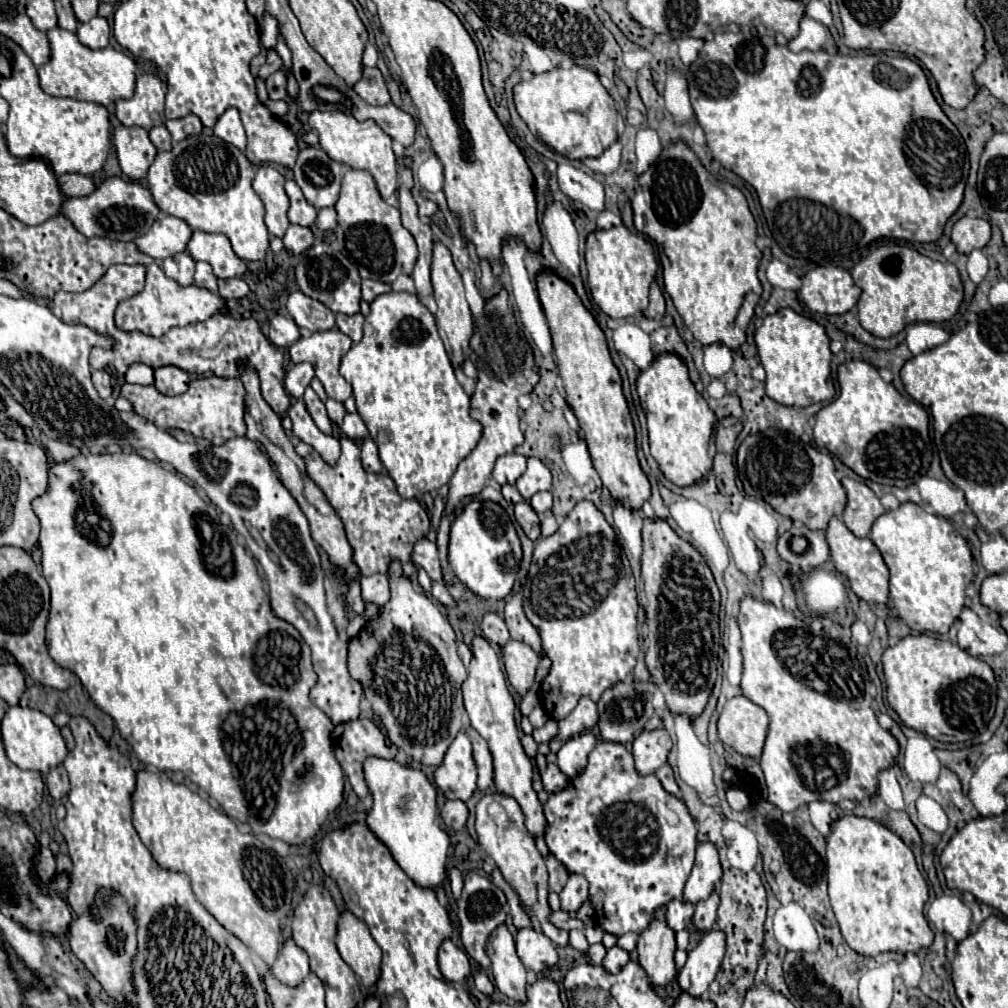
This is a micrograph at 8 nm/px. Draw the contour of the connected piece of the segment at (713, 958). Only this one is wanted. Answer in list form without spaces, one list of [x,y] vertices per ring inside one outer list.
[[[720,930],[706,932],[700,944],[688,952],[688,960],[678,974],[682,992],[690,996],[702,996],[712,984],[724,958],[724,934]]]

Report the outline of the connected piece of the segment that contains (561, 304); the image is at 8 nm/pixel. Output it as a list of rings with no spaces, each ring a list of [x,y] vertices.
[[[546,270],[538,276],[538,296],[552,332],[566,402],[578,418],[580,430],[584,432],[592,466],[602,480],[602,486],[608,488],[616,502],[626,504],[632,510],[642,510],[642,504],[650,498],[650,482],[638,464],[636,436],[630,410],[622,394],[622,378],[610,358],[604,332],[592,314],[582,306],[574,288],[554,272]]]

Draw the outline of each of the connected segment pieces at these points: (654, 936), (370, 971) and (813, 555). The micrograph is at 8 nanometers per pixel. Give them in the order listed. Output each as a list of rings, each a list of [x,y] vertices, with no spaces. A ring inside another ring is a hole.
[[[660,908],[660,912],[656,912],[656,920],[652,920],[652,928],[642,932],[638,940],[638,962],[646,970],[648,982],[654,988],[666,986],[676,976],[674,950],[674,932],[664,928],[664,908]]]
[[[344,912],[338,922],[336,946],[342,960],[354,970],[366,992],[372,996],[376,992],[376,982],[380,976],[380,946],[372,940],[368,928],[356,920],[350,912]]]
[[[798,526],[794,530],[788,530],[784,532],[780,538],[778,538],[778,544],[776,544],[776,550],[780,554],[782,560],[786,560],[788,564],[796,564],[802,568],[802,572],[810,572],[812,568],[824,564],[828,558],[830,558],[830,550],[828,550],[828,544],[826,544],[826,534],[822,530],[808,530],[806,526]],[[794,534],[802,534],[806,536],[808,540],[808,550],[804,554],[794,554],[788,546],[788,540],[794,536]]]

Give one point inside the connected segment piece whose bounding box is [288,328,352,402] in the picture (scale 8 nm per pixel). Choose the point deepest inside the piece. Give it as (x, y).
(324, 350)

